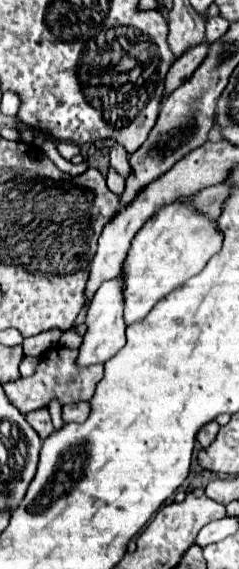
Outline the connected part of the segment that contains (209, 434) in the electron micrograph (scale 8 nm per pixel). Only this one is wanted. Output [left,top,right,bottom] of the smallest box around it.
[198,421,220,447]

